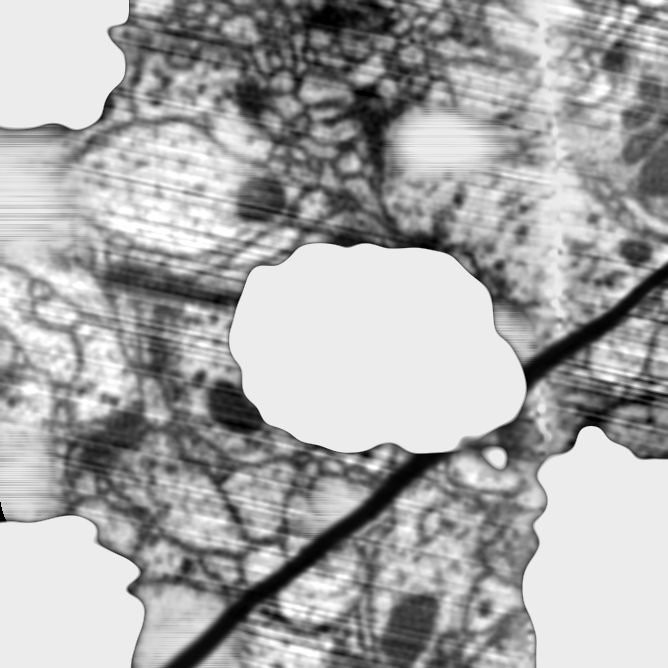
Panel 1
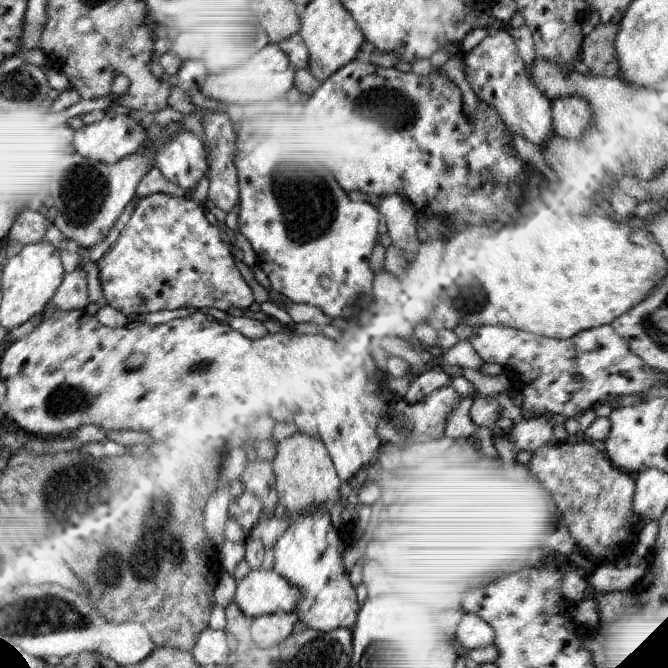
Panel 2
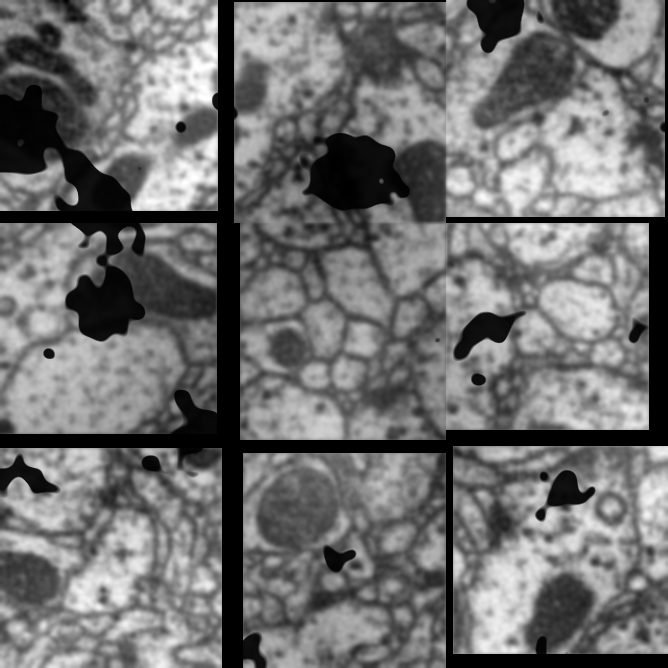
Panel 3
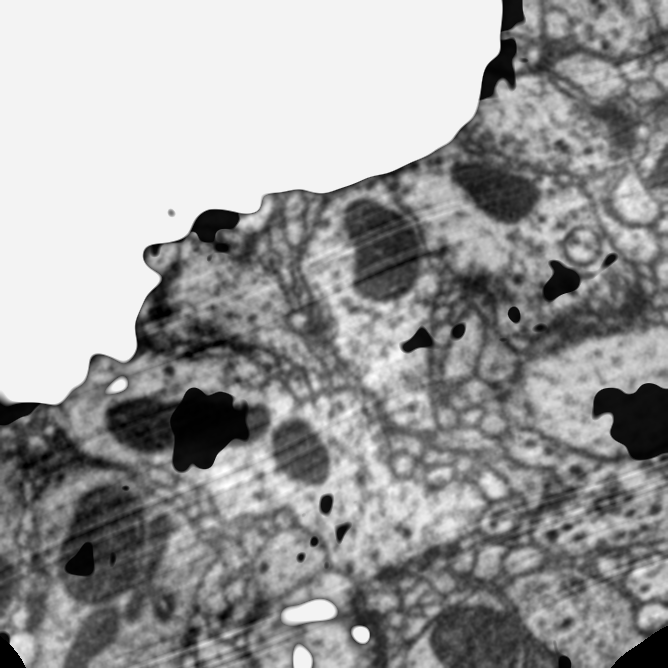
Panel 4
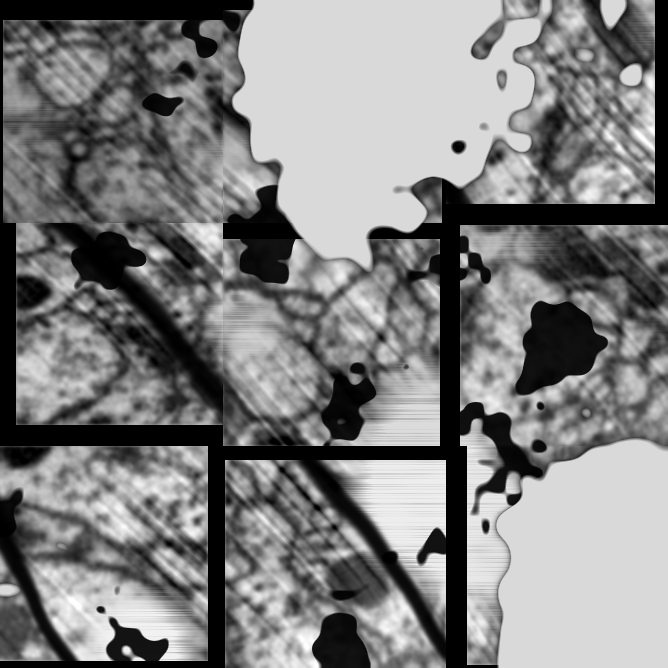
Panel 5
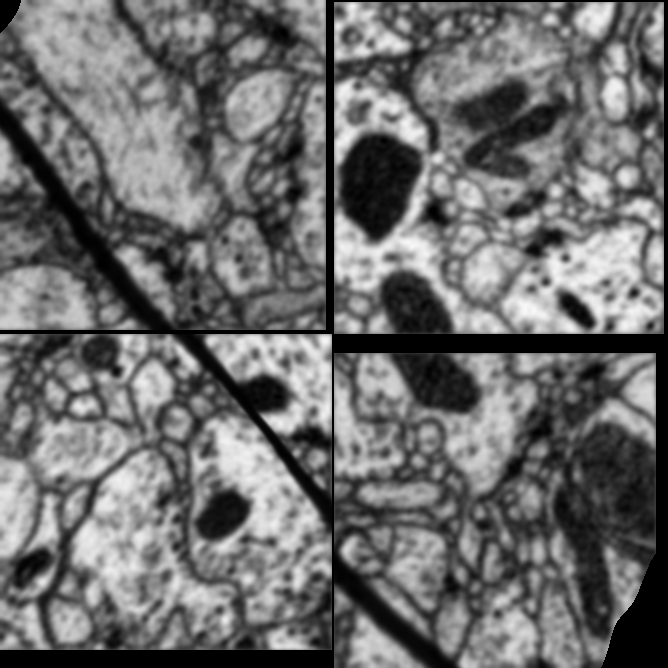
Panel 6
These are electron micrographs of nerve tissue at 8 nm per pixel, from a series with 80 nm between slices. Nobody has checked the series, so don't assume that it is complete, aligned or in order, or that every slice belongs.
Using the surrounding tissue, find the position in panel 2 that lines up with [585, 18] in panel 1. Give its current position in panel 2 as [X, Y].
[252, 596]

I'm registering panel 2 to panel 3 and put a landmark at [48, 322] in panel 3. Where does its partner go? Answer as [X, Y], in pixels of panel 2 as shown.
[595, 340]

